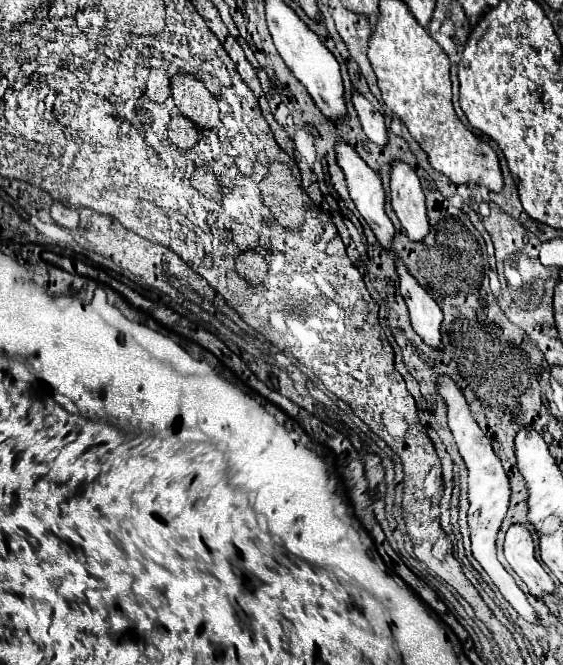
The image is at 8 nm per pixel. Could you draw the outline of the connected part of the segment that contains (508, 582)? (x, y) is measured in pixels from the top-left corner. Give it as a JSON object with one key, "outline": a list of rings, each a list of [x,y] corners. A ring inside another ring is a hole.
{"outline":[[[442,376],[438,382],[438,392],[442,394],[442,398],[448,404],[448,426],[454,434],[456,446],[468,466],[468,500],[470,500],[470,510],[468,510],[468,528],[470,528],[470,542],[472,542],[472,556],[478,560],[478,564],[488,572],[488,576],[492,578],[492,582],[496,584],[496,588],[502,592],[502,596],[510,602],[510,606],[526,620],[536,624],[540,618],[536,614],[536,610],[532,608],[532,604],[528,602],[526,594],[520,590],[520,586],[514,582],[514,578],[506,572],[506,568],[498,562],[496,558],[496,536],[500,532],[500,524],[506,516],[508,510],[508,500],[510,500],[510,482],[508,476],[498,460],[498,456],[492,450],[490,440],[484,436],[484,432],[480,430],[480,426],[476,424],[476,420],[470,414],[470,408],[462,396],[462,392],[458,390],[458,386],[448,378]]]}

